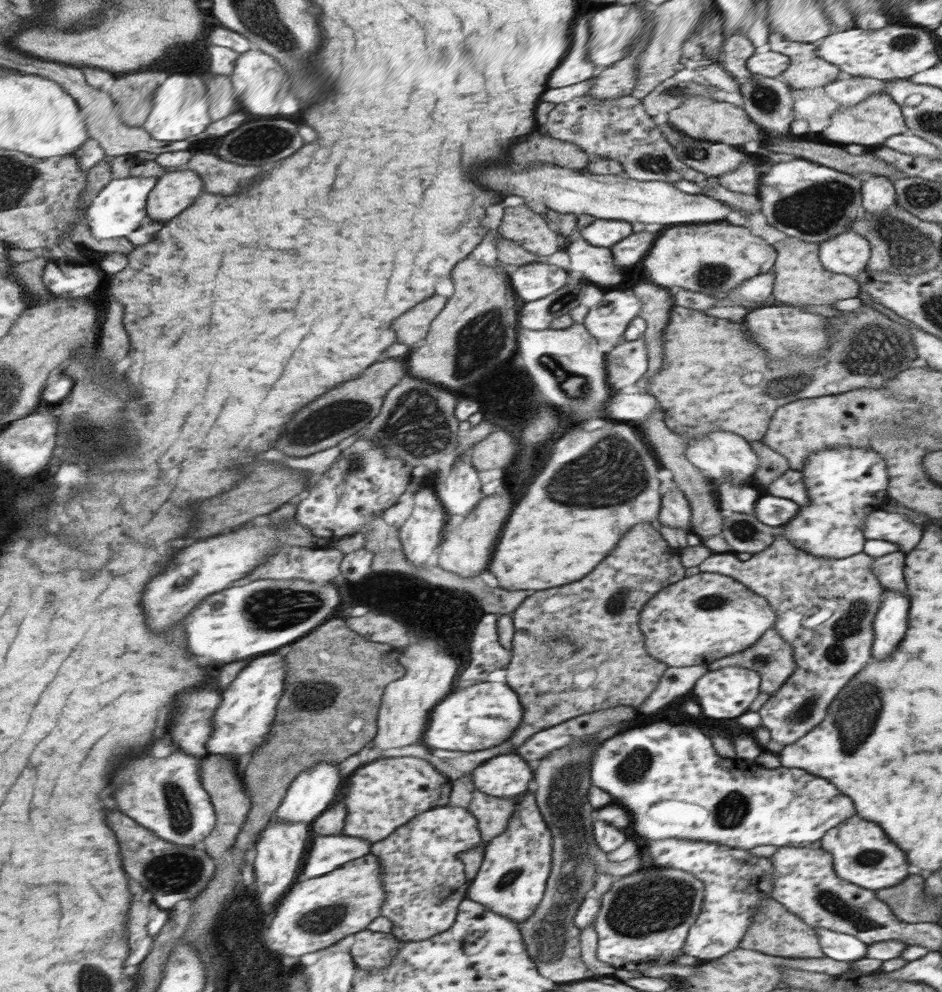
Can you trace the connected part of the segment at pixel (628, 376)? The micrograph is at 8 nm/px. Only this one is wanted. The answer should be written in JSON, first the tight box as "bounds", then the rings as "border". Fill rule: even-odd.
{"bounds":[607,340,649,390],"border":[[[638,340],[624,341],[607,353],[607,383],[619,390],[636,383],[646,374],[649,364],[647,346]]]}

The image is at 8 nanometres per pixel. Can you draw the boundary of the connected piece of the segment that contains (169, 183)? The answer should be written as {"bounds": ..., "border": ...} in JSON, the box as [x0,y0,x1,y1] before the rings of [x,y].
{"bounds":[147,170,203,220],"border":[[[195,170],[170,171],[158,180],[147,203],[148,219],[173,220],[203,194],[203,182]]]}

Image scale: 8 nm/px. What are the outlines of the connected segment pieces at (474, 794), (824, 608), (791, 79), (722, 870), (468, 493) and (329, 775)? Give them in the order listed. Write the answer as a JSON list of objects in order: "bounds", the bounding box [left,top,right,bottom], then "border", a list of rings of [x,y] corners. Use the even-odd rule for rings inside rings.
[{"bounds":[459,776,516,843],"border":[[[461,776],[459,781],[471,792],[471,801],[466,810],[478,820],[482,842],[488,843],[506,830],[507,822],[515,814],[516,804],[511,799],[500,799],[477,792],[469,782],[469,776]]]},{"bounds":[696,530,883,744],"border":[[[779,530],[771,550],[752,554],[748,560],[741,561],[732,552],[711,553],[696,566],[699,573],[727,575],[763,595],[775,610],[772,628],[793,649],[794,672],[758,710],[760,726],[767,728],[773,742],[794,744],[819,724],[837,692],[871,657],[871,622],[883,600],[883,586],[871,572],[871,561],[865,550],[845,558],[813,556],[789,544]]]},{"bounds":[766,33,838,89],"border":[[[769,33],[766,48],[789,58],[786,70],[780,74],[789,89],[821,88],[838,78],[838,68],[819,58],[815,47],[816,42],[793,42],[781,38],[781,34]]]},{"bounds":[647,838,774,960],"border":[[[665,838],[649,844],[647,858],[651,867],[687,872],[706,887],[701,912],[690,926],[685,940],[687,950],[683,950],[699,960],[715,960],[737,949],[741,936],[757,912],[757,906],[769,900],[773,890],[774,869],[771,861],[767,857],[751,855],[746,850],[711,842],[705,844],[699,840]]]},{"bounds":[433,454,481,516],"border":[[[461,454],[452,463],[445,480],[435,477],[433,490],[442,503],[447,516],[467,516],[471,508],[481,500],[477,471],[465,463],[469,454]]]},{"bounds":[274,762,341,822],"border":[[[332,762],[309,767],[291,784],[274,817],[279,822],[314,822],[337,798],[341,778]]]}]

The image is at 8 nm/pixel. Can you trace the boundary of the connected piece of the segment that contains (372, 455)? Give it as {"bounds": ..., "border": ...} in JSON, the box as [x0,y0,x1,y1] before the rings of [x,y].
{"bounds":[296,437,411,542],"border":[[[355,437],[351,442],[347,442],[343,451],[339,455],[339,460],[333,467],[327,470],[317,479],[313,487],[309,489],[307,498],[301,499],[297,505],[296,518],[303,524],[309,526],[309,530],[316,534],[318,538],[325,538],[334,542],[336,539],[348,537],[365,528],[369,521],[375,516],[380,516],[381,512],[397,502],[400,494],[403,494],[411,478],[402,474],[401,460],[391,460],[395,456],[387,458],[385,448],[373,446],[375,442],[363,438]]]}

